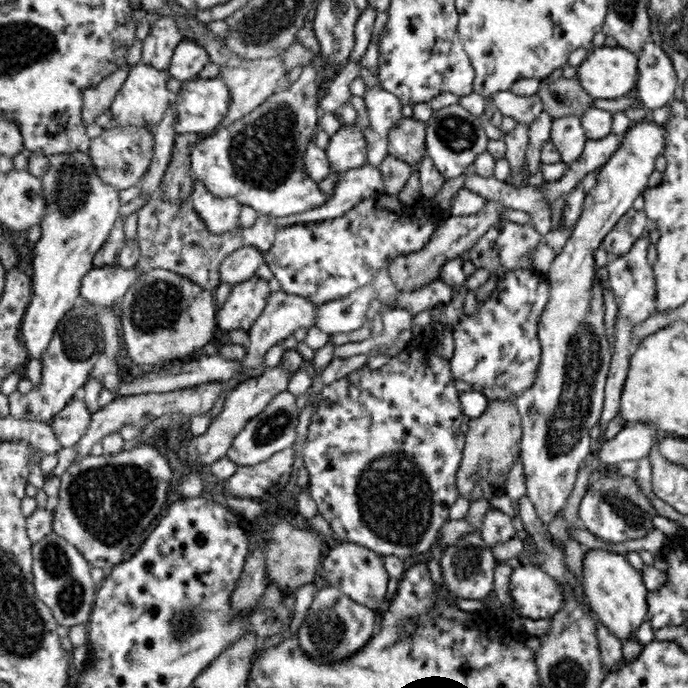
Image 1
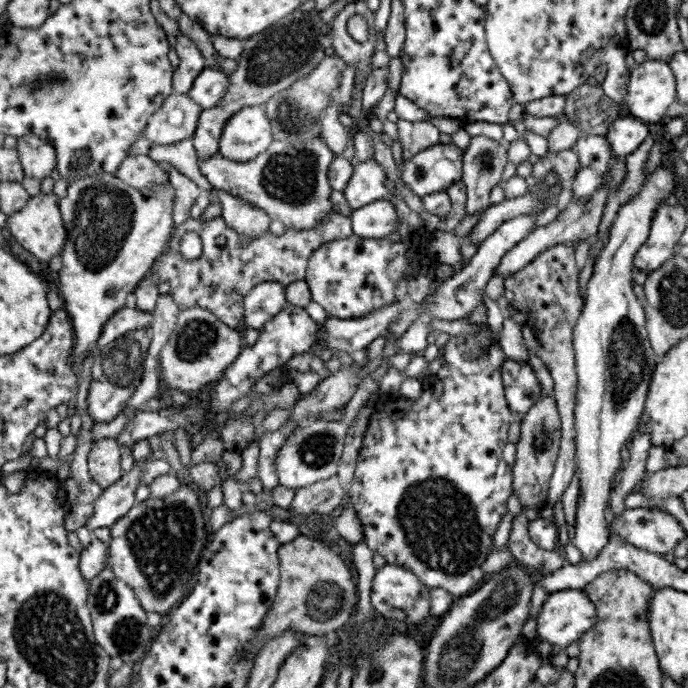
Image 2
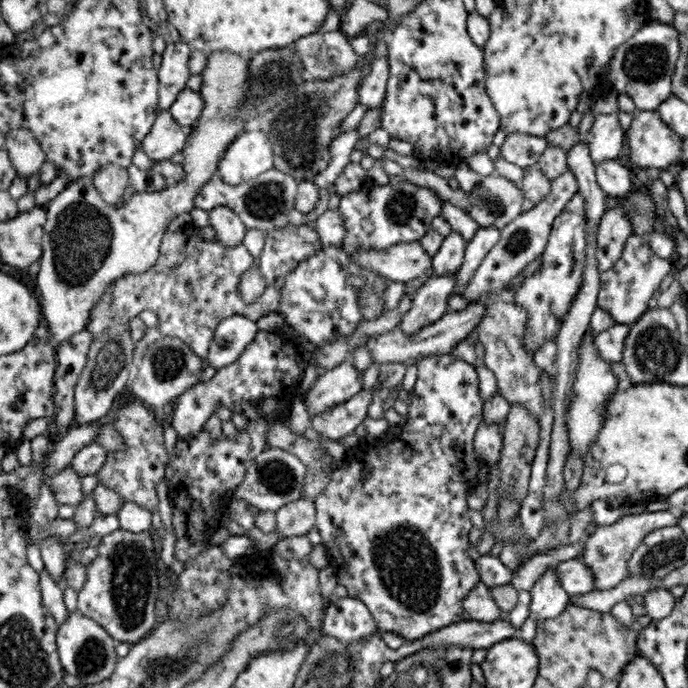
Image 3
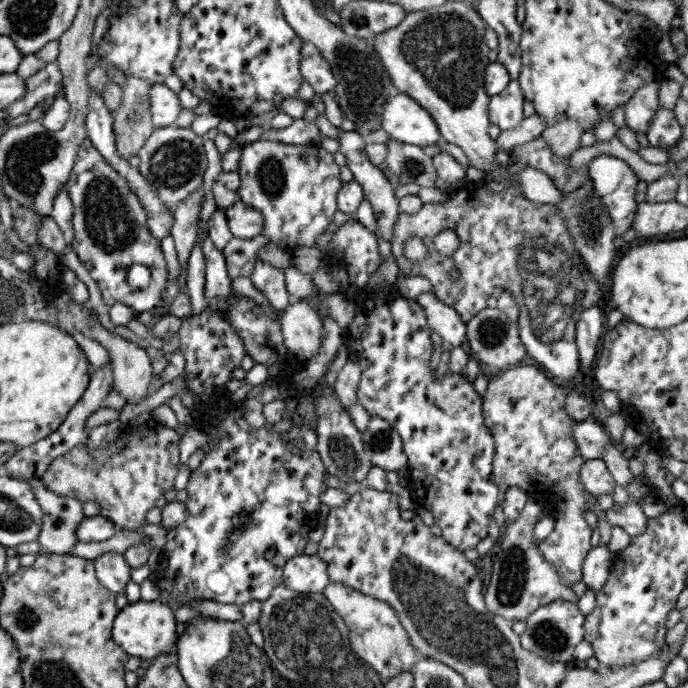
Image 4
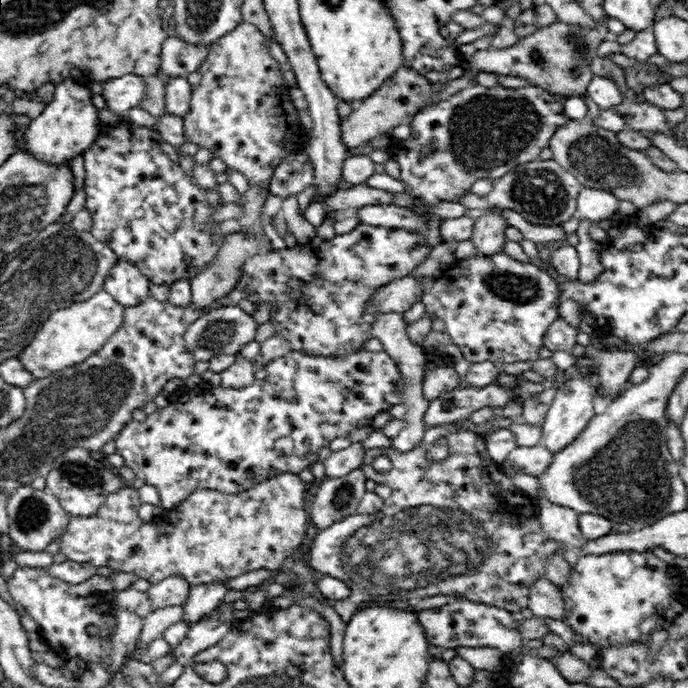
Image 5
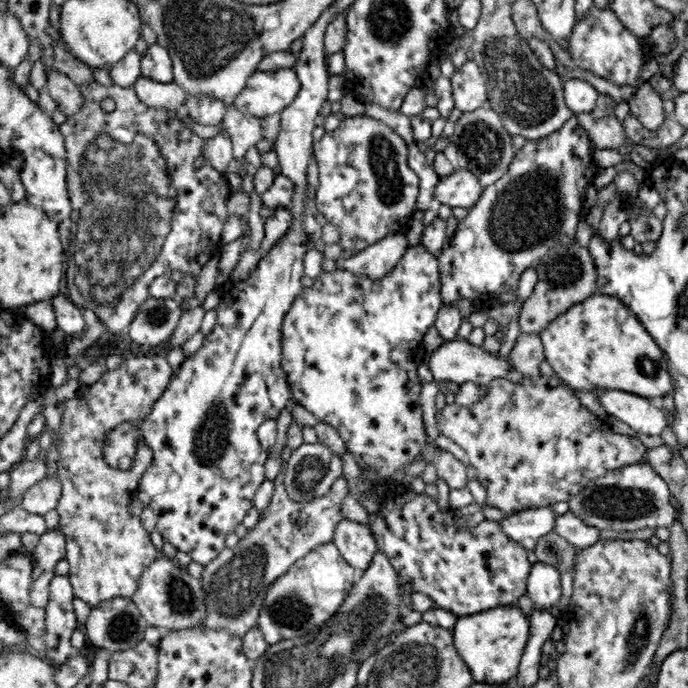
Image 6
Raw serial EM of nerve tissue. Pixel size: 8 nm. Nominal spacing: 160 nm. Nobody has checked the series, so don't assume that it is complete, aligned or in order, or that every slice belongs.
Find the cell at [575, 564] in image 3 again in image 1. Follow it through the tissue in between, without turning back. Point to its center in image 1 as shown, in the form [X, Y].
[615, 511]

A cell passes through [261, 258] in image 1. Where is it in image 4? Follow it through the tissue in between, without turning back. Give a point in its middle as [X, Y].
[442, 320]

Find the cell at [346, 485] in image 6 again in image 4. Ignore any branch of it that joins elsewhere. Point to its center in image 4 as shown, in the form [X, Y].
[432, 588]

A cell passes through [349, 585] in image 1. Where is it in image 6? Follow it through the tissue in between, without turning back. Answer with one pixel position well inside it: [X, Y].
[358, 543]

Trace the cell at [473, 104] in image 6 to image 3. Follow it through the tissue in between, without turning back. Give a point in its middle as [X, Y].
[524, 150]

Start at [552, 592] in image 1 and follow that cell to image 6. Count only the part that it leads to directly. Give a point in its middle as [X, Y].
[492, 643]

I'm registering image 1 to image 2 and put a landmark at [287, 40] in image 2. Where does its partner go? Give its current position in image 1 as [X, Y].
[263, 10]

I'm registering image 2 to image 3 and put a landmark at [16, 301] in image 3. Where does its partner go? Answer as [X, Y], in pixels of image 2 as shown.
[39, 283]

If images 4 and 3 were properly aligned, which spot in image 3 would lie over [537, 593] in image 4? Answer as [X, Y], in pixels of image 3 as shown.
[111, 616]

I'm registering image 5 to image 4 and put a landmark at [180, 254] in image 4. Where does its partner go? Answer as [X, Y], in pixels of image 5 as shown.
[450, 191]

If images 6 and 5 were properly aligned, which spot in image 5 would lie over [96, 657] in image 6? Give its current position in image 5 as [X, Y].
[2, 534]

